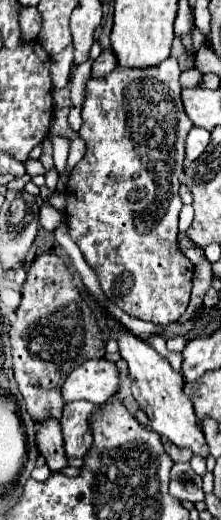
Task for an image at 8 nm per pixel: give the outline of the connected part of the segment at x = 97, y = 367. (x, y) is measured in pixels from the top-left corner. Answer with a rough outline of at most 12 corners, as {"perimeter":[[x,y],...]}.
{"perimeter":[[86,361],[66,377],[66,403],[102,405],[118,393],[112,361]]}

